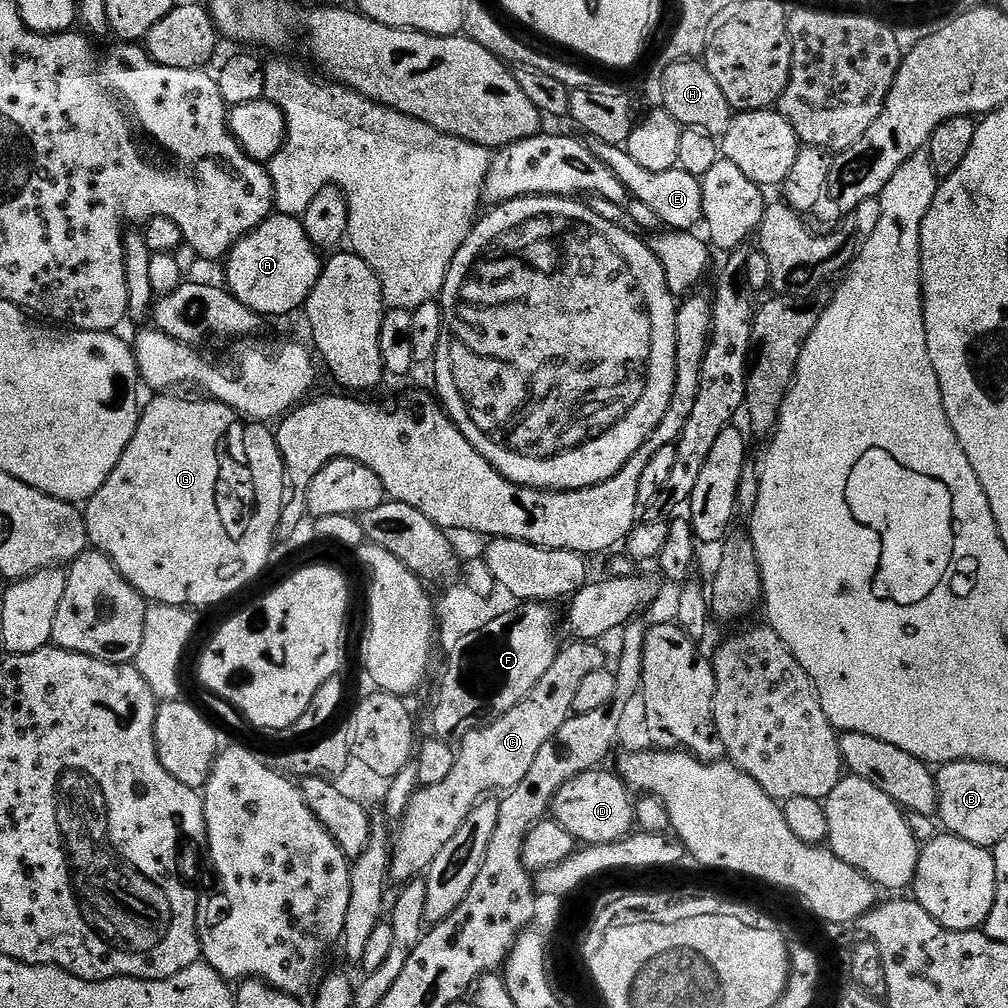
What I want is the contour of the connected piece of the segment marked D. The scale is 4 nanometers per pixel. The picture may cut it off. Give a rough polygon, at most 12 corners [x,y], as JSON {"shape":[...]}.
{"shape":[[615,771],[579,772],[550,812],[584,846],[633,831],[633,793]]}

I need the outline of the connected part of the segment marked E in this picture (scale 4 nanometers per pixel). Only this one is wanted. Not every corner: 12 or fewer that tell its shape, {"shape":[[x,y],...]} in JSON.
{"shape":[[592,140],[632,200],[661,225],[691,233],[702,186],[678,166],[646,170],[627,147]]}

